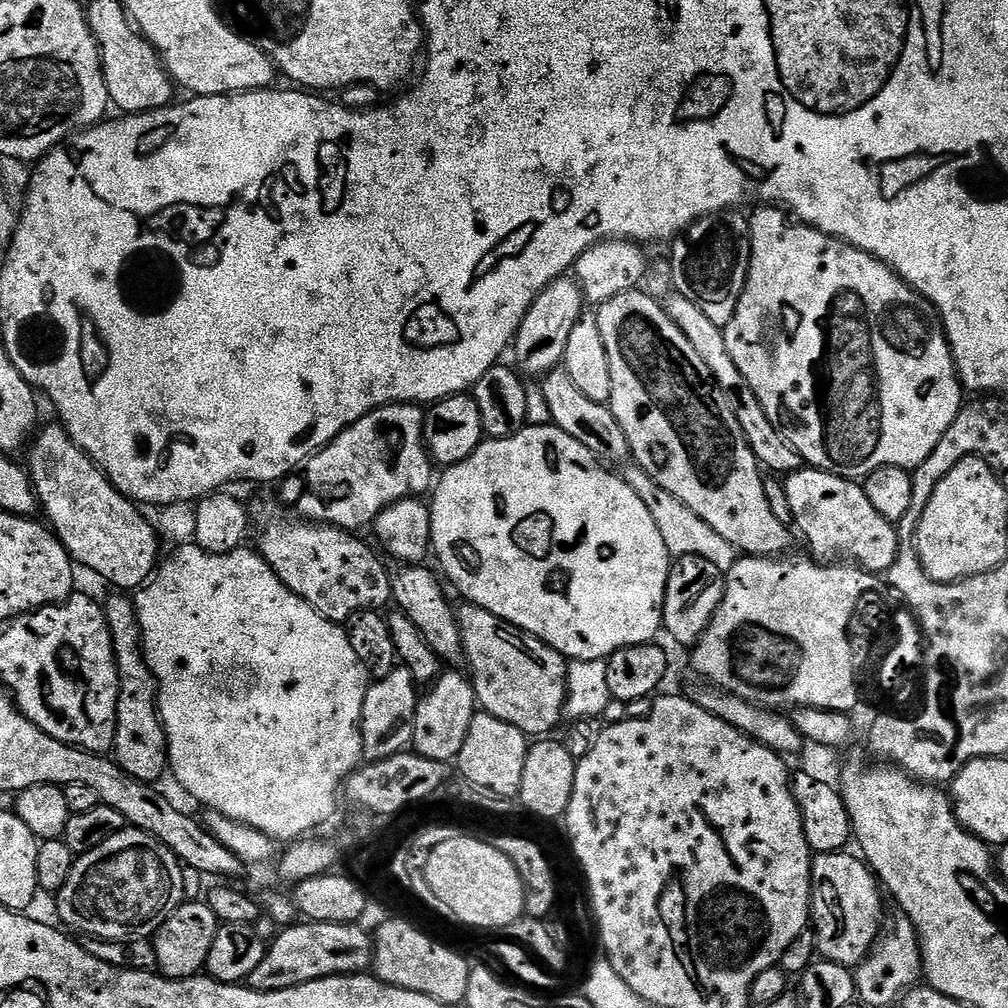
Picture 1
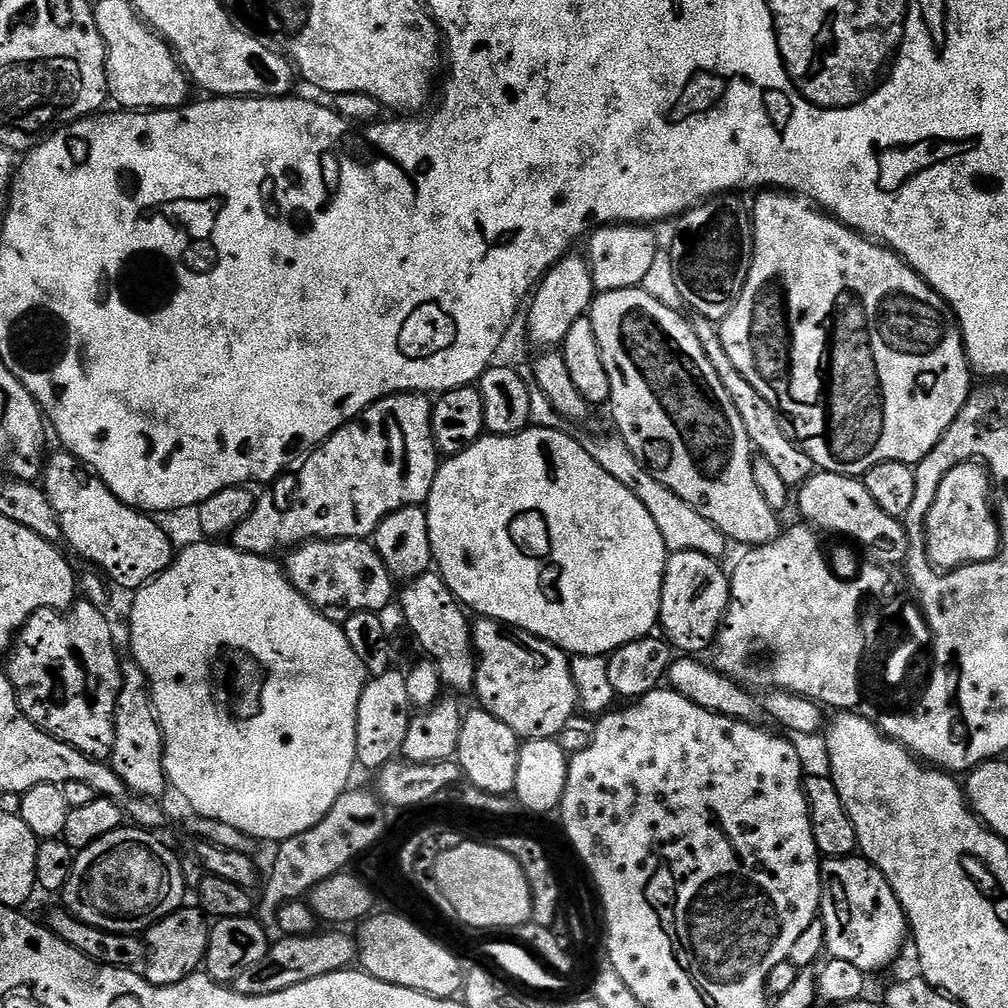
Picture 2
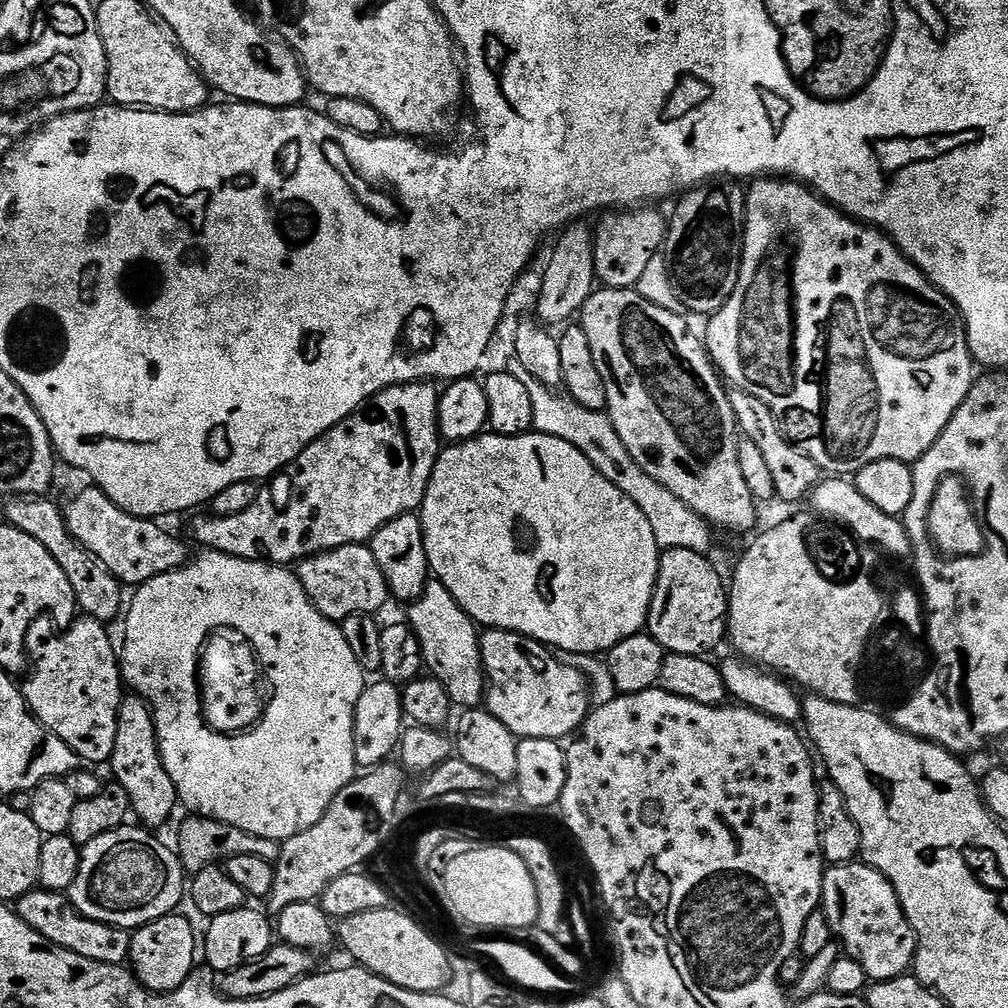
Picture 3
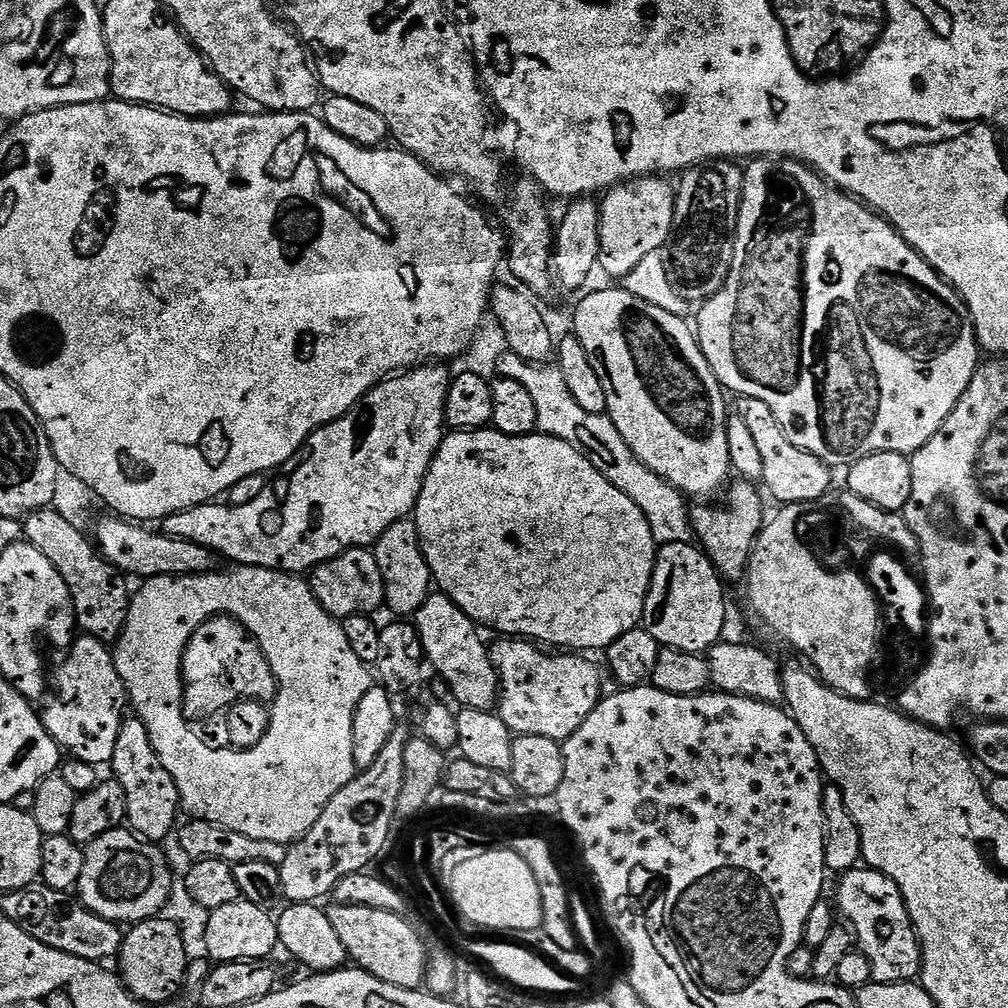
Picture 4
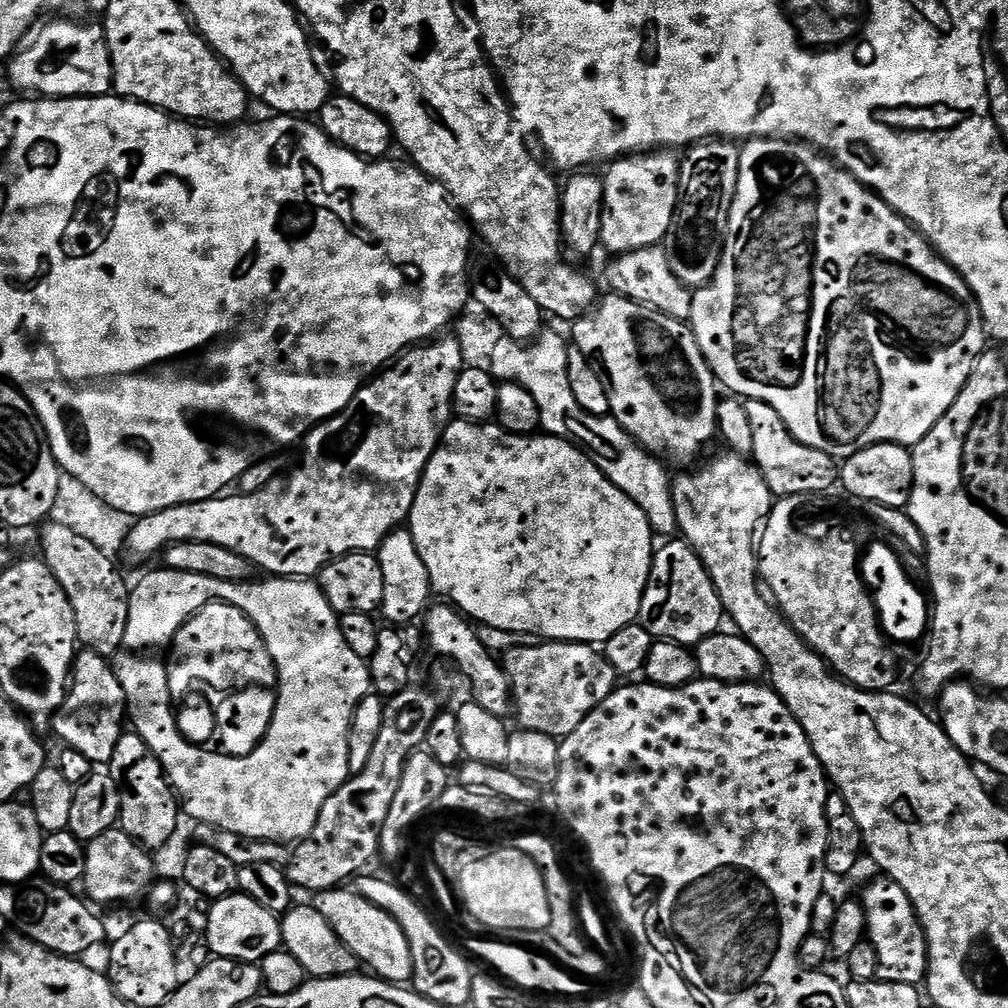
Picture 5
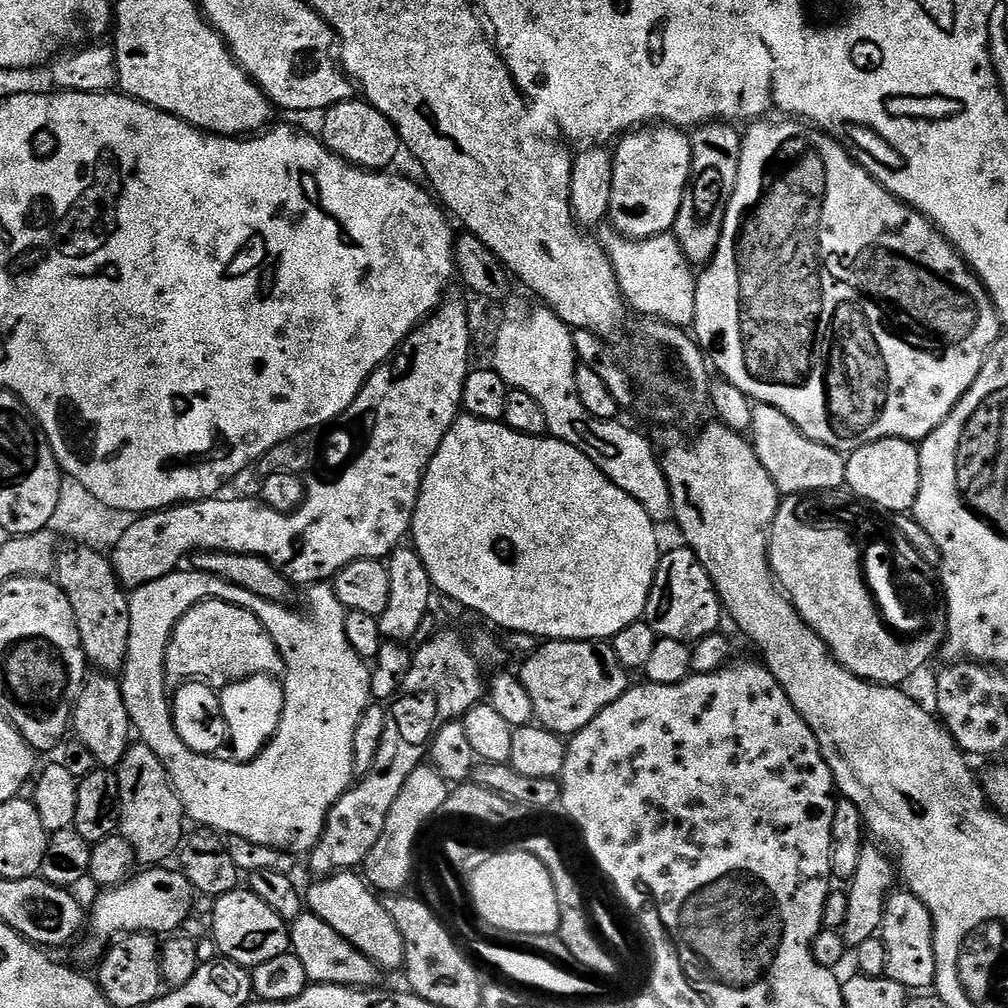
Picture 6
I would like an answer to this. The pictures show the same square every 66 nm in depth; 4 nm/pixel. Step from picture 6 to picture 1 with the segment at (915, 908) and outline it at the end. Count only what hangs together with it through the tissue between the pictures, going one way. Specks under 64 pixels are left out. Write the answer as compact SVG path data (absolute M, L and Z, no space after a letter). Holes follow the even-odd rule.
M821 852L813 859L810 924L815 933L815 947L823 959L855 966L868 956L880 933L886 919L886 896L875 872L859 855L850 853Z

